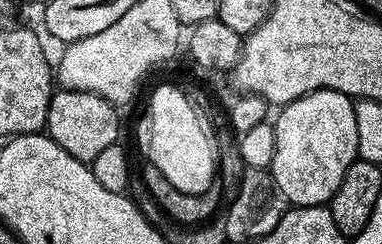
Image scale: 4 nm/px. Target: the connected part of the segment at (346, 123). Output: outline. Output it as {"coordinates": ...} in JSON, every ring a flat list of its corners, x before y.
{"coordinates":[[314,90,287,103,273,125,277,148,269,167,271,178,292,207,330,203,345,172,357,160,355,102,336,90]]}

